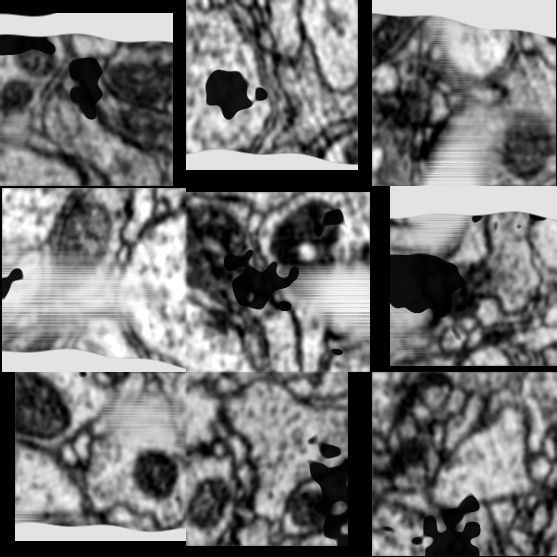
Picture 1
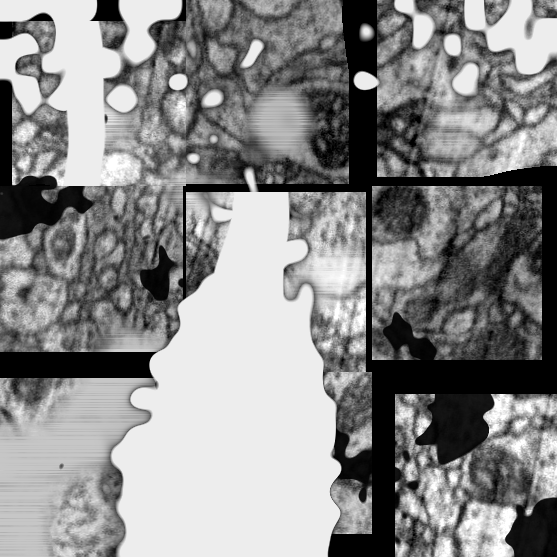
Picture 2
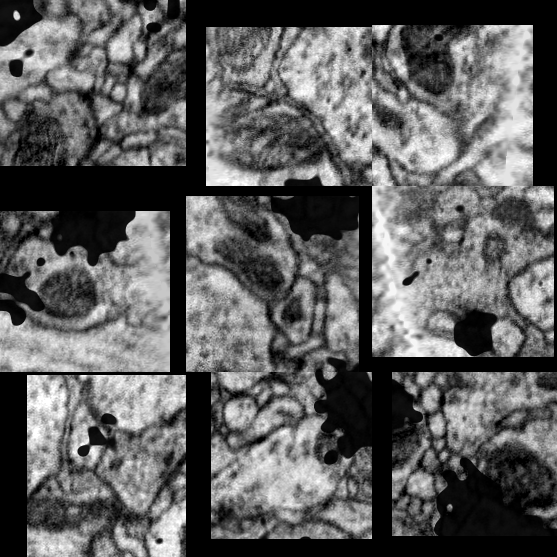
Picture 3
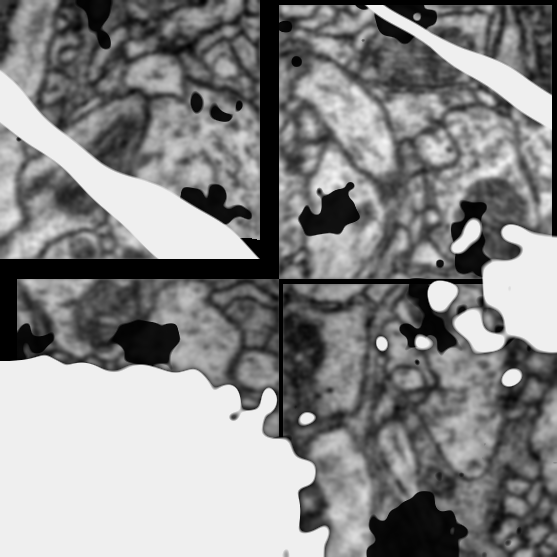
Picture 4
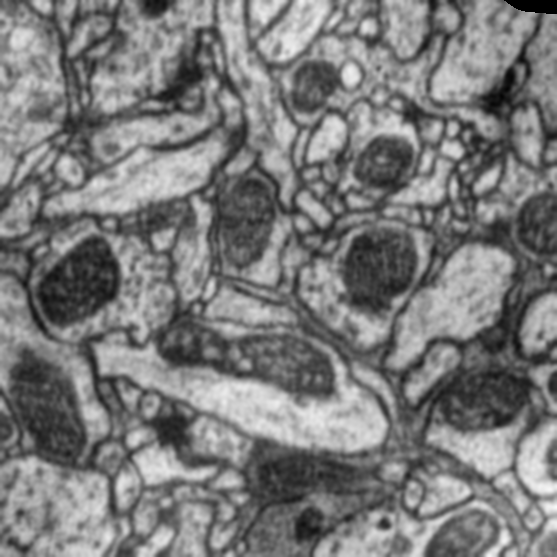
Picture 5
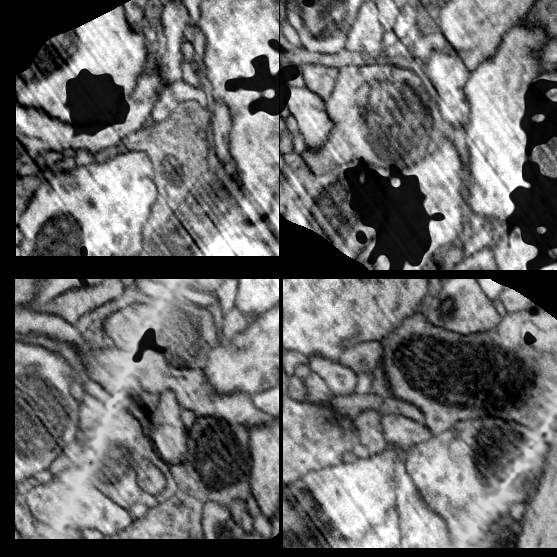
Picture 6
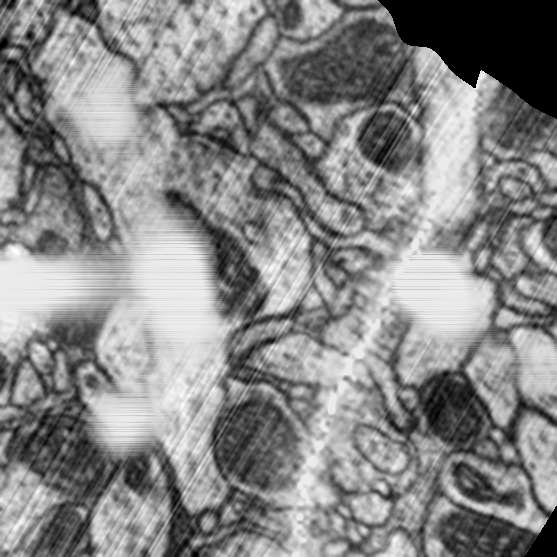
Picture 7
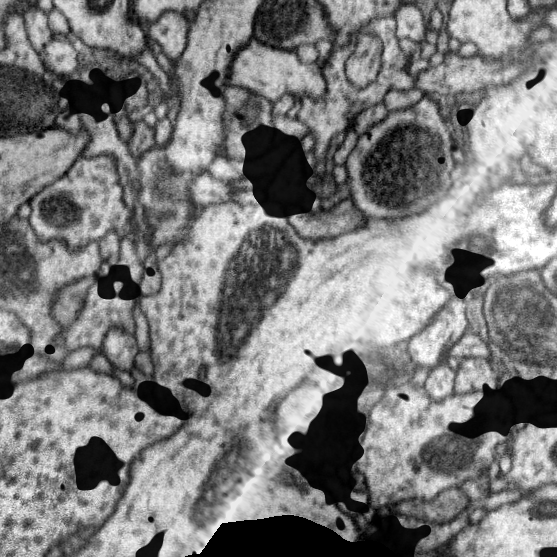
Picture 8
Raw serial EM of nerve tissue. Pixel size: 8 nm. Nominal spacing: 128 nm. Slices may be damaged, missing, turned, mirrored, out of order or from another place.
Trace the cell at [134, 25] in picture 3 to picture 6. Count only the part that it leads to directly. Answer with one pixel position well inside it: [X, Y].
[166, 412]

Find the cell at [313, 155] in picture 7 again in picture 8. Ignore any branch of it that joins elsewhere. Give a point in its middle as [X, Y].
[109, 246]

